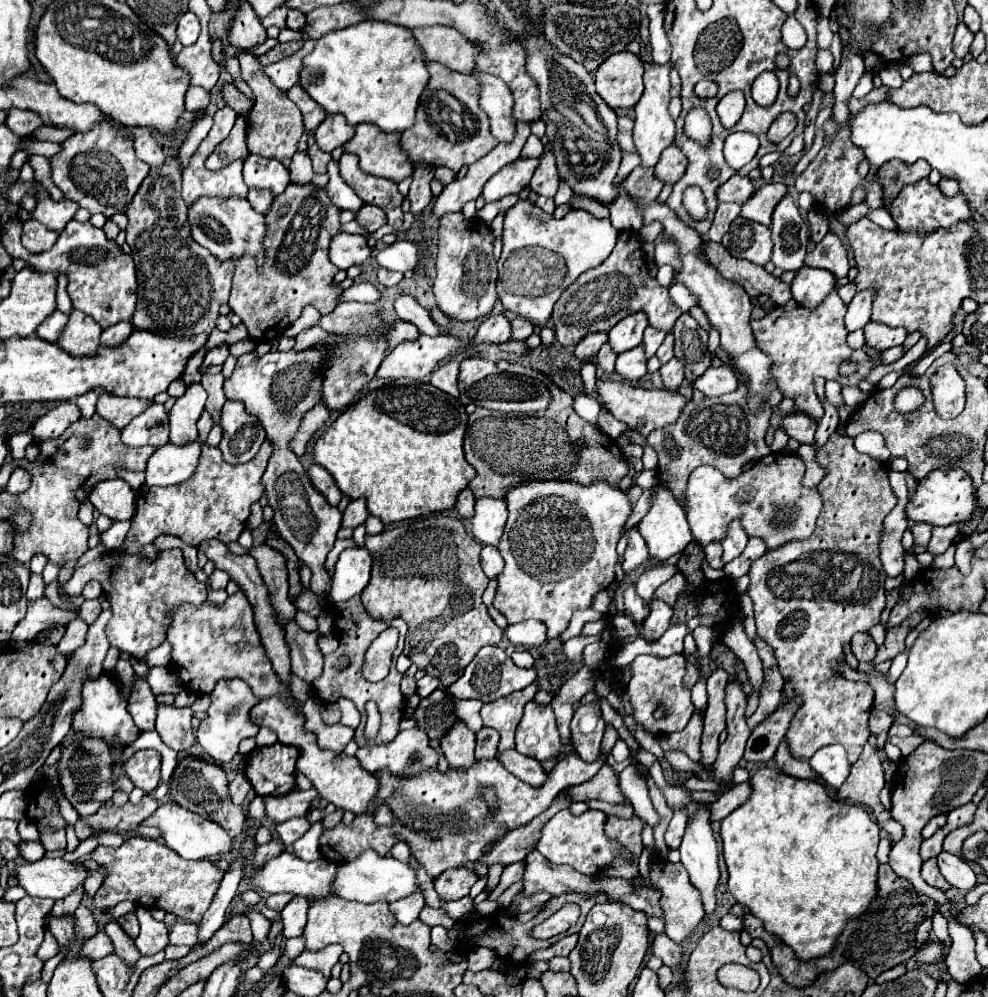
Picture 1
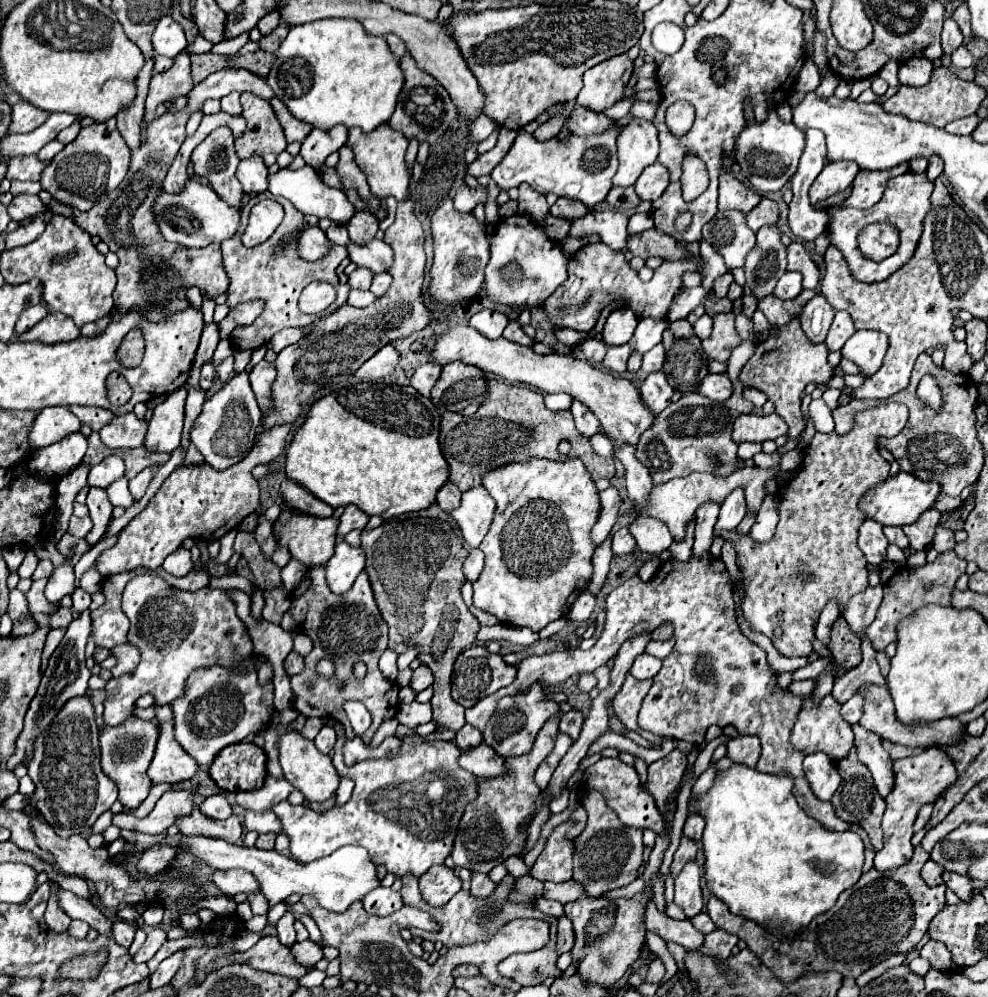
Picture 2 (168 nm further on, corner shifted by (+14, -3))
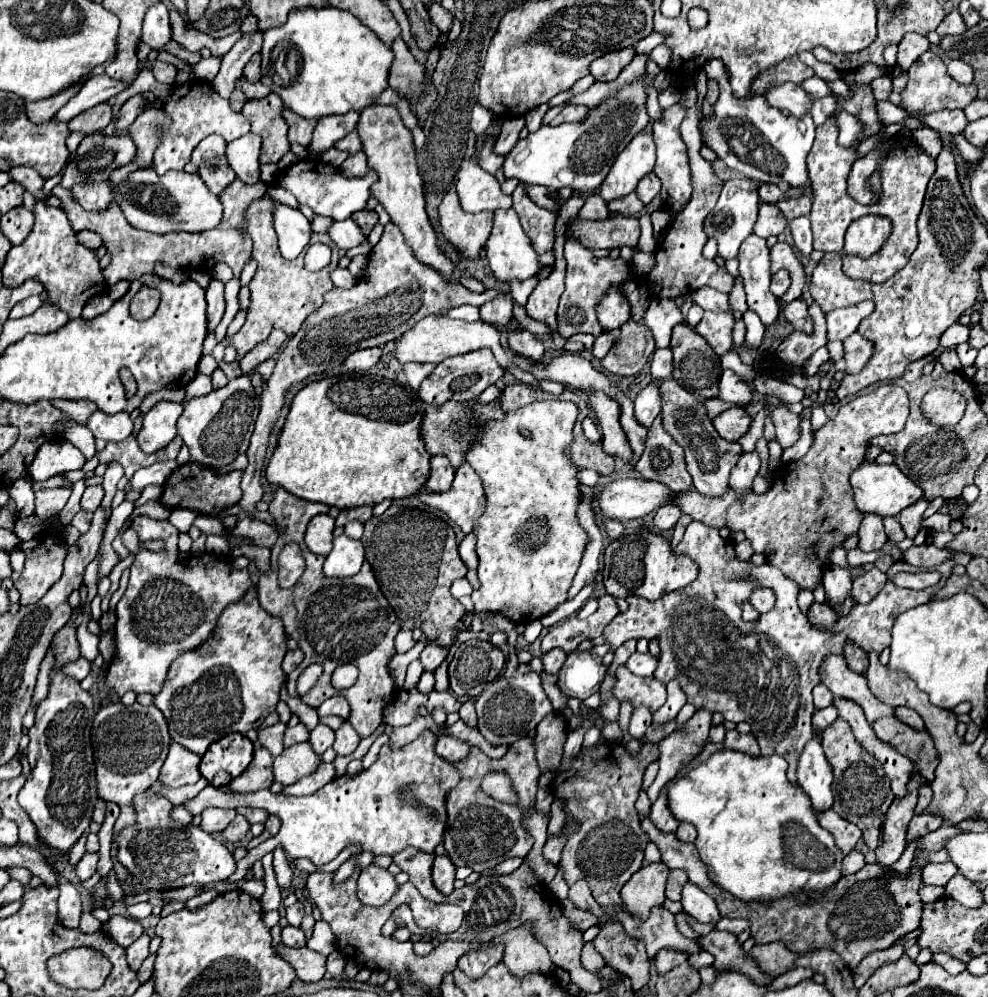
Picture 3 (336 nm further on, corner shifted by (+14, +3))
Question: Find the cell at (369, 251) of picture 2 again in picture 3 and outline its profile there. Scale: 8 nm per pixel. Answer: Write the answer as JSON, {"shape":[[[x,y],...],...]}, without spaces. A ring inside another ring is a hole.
{"shape":[[[344,219],[344,221],[336,221],[330,231],[328,231],[330,239],[344,251],[354,249],[358,245],[362,245],[364,241],[368,241],[368,237],[360,231],[360,227],[356,227],[356,223],[352,219]]]}

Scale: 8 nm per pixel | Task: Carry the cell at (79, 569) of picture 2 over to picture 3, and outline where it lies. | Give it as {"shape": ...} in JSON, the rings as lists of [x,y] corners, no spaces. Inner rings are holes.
{"shape":[[[156,485],[147,486],[141,493],[141,496],[135,501],[135,508],[140,507],[146,502],[159,499],[162,494],[162,487]]]}

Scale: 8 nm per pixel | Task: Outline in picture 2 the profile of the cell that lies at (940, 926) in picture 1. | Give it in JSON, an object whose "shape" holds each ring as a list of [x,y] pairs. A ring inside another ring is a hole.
{"shape":[[[928,941],[922,949],[920,949],[920,957],[928,959],[932,963],[934,969],[940,971],[948,971],[948,969],[956,969],[956,965],[952,965],[950,953],[948,949],[944,949],[944,945],[940,945],[938,941]]]}

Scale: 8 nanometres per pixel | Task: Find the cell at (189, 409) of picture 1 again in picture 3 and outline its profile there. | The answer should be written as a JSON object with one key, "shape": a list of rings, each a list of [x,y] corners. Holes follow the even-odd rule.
{"shape":[[[160,401],[144,415],[144,425],[136,435],[144,453],[160,451],[176,437],[176,421],[182,415],[182,409],[182,403]]]}

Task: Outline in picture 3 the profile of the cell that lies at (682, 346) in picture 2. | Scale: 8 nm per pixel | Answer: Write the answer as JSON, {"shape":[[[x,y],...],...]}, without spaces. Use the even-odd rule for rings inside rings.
{"shape":[[[688,323],[676,325],[672,331],[672,343],[670,349],[674,353],[674,371],[672,379],[676,379],[686,391],[692,391],[696,399],[710,399],[718,393],[718,377],[722,373],[720,357],[712,351],[712,347],[704,341],[702,335],[698,335]]]}

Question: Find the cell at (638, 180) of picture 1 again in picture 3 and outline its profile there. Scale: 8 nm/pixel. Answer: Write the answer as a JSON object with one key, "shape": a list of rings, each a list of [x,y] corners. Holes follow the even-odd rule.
{"shape":[[[632,191],[632,195],[624,195],[624,199],[614,199],[612,203],[608,203],[608,211],[620,213],[620,215],[634,215],[634,213],[640,213],[642,209],[644,205],[640,203],[636,191]]]}

